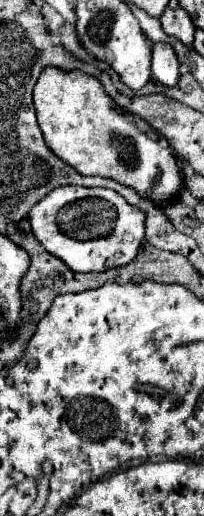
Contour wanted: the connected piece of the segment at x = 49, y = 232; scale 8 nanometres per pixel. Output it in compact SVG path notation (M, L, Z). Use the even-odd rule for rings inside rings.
M73 184L59 186L51 190L51 194L47 194L43 200L39 200L29 210L27 218L41 246L49 254L61 258L73 272L93 272L93 270L103 272L109 268L119 268L123 264L129 264L137 256L145 236L145 214L139 208L131 206L115 190L107 190L107 188L85 188Z

